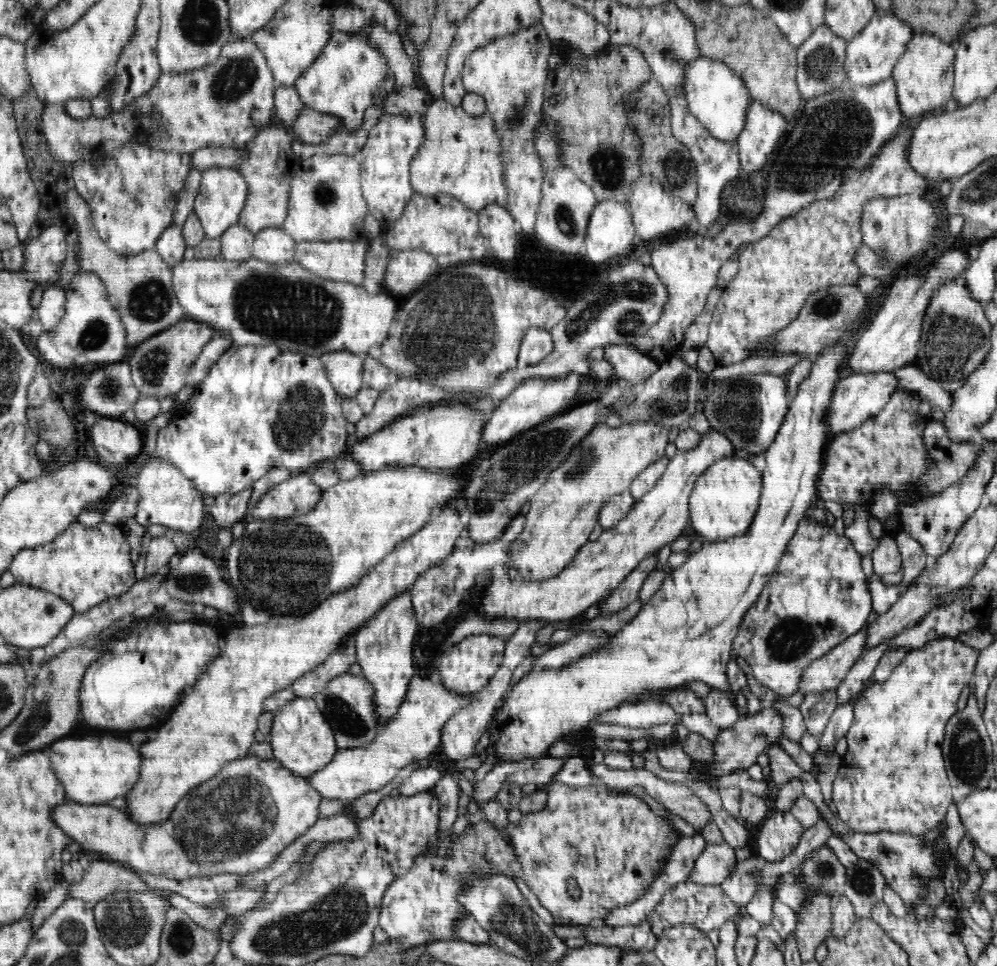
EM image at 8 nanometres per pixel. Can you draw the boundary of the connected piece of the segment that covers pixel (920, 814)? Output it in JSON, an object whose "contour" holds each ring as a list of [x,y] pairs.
{"contour":[[[948,636],[940,639],[930,640],[926,646],[920,649],[912,649],[902,660],[902,663],[894,668],[888,680],[882,683],[871,682],[867,688],[853,702],[854,719],[848,733],[845,735],[848,748],[845,755],[841,756],[841,765],[834,777],[834,788],[832,788],[832,799],[836,806],[838,818],[851,828],[854,832],[872,834],[878,831],[902,832],[908,835],[922,837],[931,828],[943,823],[948,806],[954,804],[953,788],[949,782],[945,769],[944,755],[942,755],[942,742],[944,740],[946,726],[957,712],[958,700],[962,696],[964,688],[972,688],[974,683],[976,666],[980,650],[969,648],[955,638]]]}

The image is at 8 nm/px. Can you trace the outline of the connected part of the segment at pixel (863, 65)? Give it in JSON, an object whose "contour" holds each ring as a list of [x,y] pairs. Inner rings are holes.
{"contour":[[[876,14],[858,36],[854,36],[852,40],[846,42],[844,72],[847,82],[854,88],[858,86],[867,87],[890,78],[894,66],[902,58],[906,44],[910,42],[913,35],[914,32],[910,25],[898,19],[894,14]]]}

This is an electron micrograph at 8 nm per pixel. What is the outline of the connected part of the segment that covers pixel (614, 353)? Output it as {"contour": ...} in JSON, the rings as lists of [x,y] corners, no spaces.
{"contour":[[[612,344],[612,346],[606,346],[604,350],[604,359],[608,359],[608,362],[614,367],[614,374],[624,384],[642,384],[661,367],[660,361],[638,350],[632,350],[626,344]]]}

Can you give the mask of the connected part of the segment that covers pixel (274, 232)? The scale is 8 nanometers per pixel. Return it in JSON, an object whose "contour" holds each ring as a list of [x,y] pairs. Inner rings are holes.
{"contour":[[[266,228],[255,235],[252,254],[267,263],[285,264],[293,260],[296,246],[283,229]]]}

